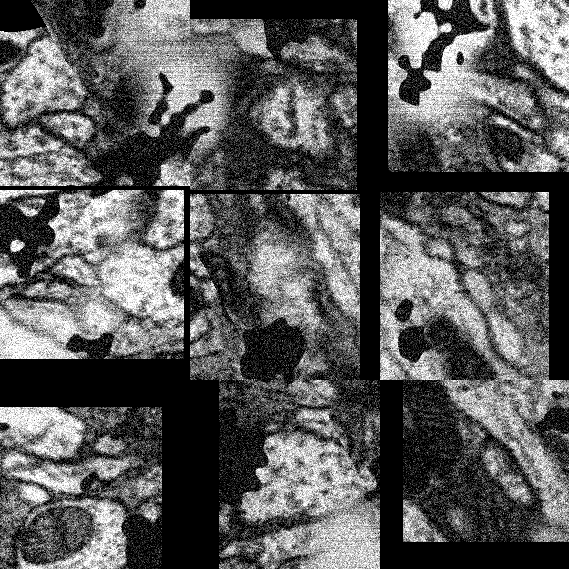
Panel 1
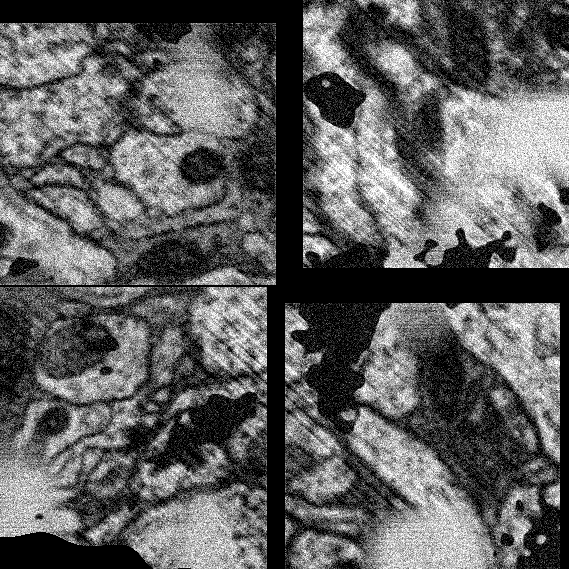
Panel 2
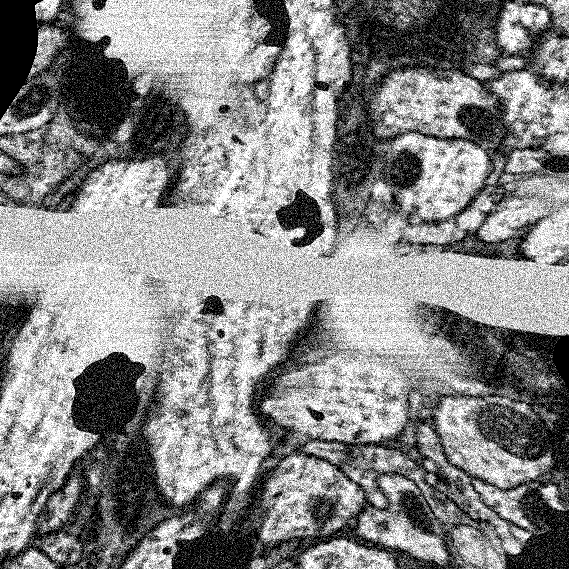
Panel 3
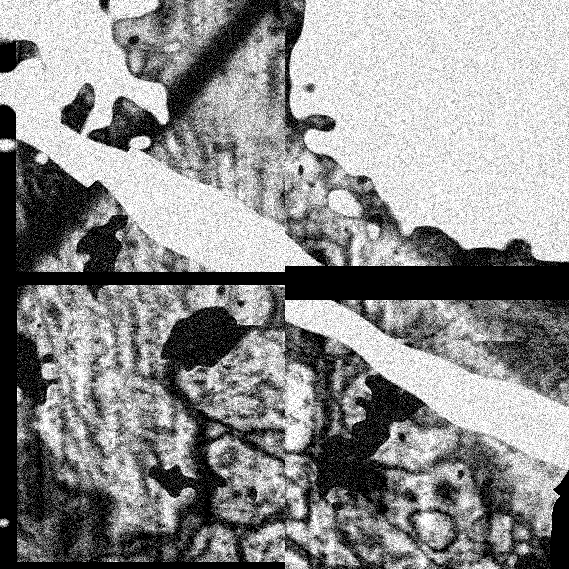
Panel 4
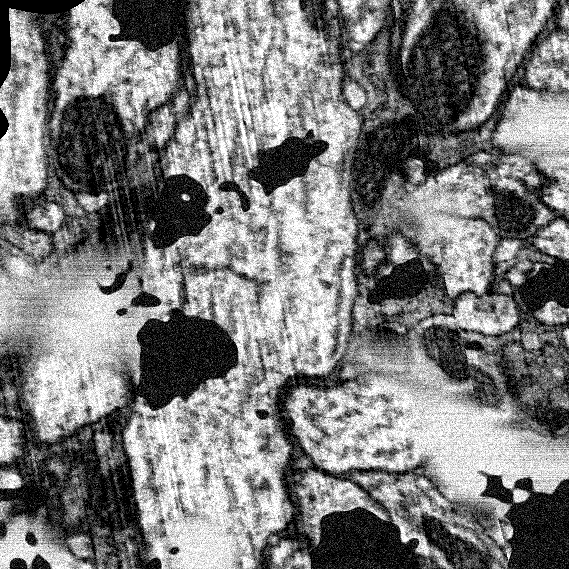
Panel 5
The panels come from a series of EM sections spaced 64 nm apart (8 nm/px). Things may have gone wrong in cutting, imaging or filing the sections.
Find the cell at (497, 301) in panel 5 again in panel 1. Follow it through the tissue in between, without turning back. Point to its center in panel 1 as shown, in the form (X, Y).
(56, 319)

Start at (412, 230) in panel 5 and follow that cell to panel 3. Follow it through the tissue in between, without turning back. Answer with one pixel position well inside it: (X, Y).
(440, 178)

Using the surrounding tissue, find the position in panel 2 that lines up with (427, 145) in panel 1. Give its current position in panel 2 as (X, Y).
(476, 27)

